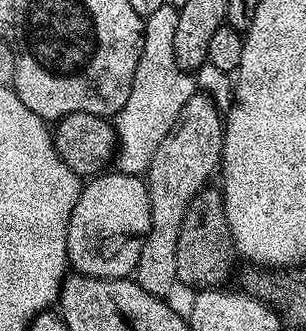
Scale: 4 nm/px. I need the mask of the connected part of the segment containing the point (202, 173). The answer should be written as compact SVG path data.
M197 92L185 104L175 127L161 140L146 172L145 181L151 191L151 227L143 240L141 256L135 265L134 281L145 292L167 296L177 286L177 236L181 236L181 220L200 190L208 185L211 173L218 171L223 157L223 128L220 107L206 94Z

